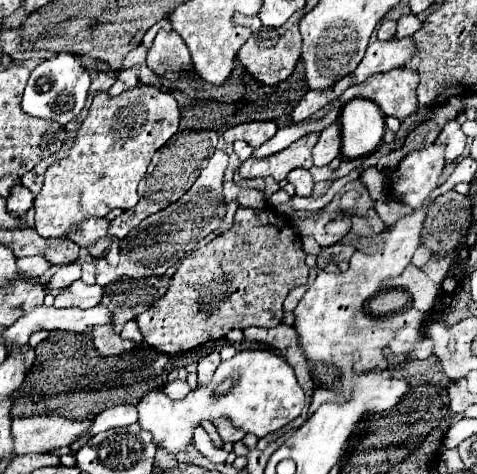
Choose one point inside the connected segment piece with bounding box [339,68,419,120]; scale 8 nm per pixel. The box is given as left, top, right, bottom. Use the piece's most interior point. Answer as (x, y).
(394, 92)

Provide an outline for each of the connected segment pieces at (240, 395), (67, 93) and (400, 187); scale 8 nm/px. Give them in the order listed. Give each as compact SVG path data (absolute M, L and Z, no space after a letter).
M243 350L231 360L221 362L211 384L207 388L195 388L185 400L169 400L161 388L147 392L137 404L139 424L143 430L153 434L155 444L163 444L165 450L183 450L191 438L195 426L203 420L215 420L227 416L233 420L235 428L253 432L263 438L277 432L291 420L295 420L303 410L305 394L295 378L293 368L288 362L269 350Z
M59 52L59 54L51 56L49 60L41 62L31 72L31 78L27 82L23 102L21 102L23 112L27 112L29 116L35 116L35 118L45 118L45 120L55 120L59 124L67 124L73 118L77 118L79 112L83 110L83 106L87 102L89 86L91 86L91 76L81 66L77 56L71 52Z
M439 144L409 152L391 174L391 196L409 204L411 208L421 208L429 194L437 188L443 166L443 146Z

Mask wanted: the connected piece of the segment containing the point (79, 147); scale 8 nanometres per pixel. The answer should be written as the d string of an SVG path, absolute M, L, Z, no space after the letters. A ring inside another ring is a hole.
M137 86L119 96L109 96L107 92L97 92L89 108L87 118L79 130L77 142L71 154L53 164L45 172L45 184L35 198L35 230L43 238L61 238L71 224L81 222L91 216L105 216L113 208L129 210L139 202L137 184L145 176L145 170L153 154L179 130L179 108L177 100L169 92L161 92L155 86Z

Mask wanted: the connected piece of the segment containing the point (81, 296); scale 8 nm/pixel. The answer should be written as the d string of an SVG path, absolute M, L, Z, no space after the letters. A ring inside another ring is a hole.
M77 280L71 286L67 286L65 290L59 290L53 306L55 308L69 308L69 306L93 308L93 306L101 304L103 296L105 296L105 288L101 288L97 284L87 286L81 280Z

